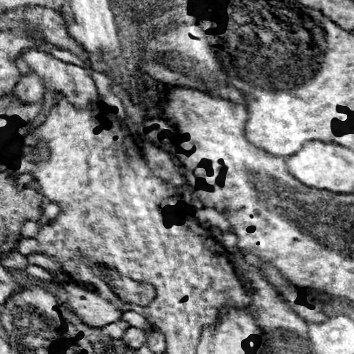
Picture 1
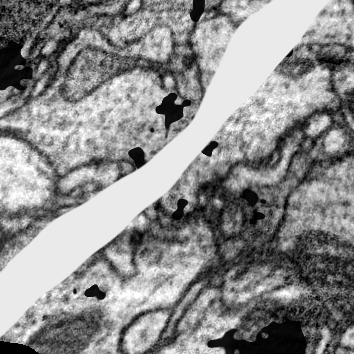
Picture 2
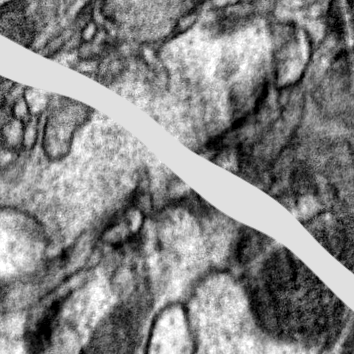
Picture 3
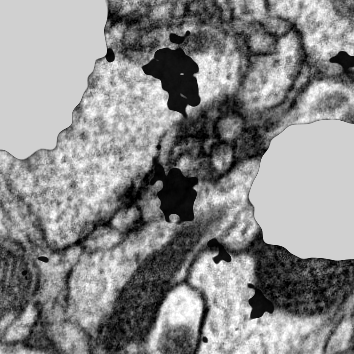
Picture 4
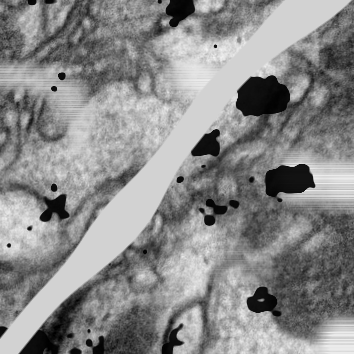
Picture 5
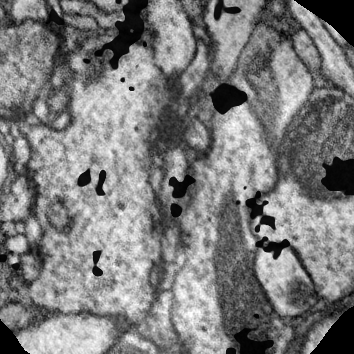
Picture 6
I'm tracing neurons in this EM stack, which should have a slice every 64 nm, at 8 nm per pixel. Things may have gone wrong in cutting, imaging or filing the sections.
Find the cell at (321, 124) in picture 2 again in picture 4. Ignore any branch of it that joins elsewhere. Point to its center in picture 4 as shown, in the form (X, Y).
(270, 76)

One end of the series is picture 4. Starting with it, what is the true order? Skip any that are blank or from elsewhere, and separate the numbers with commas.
4, 6, 1, 3, 5, 2

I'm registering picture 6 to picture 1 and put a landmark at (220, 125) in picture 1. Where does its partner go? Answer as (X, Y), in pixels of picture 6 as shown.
(246, 177)

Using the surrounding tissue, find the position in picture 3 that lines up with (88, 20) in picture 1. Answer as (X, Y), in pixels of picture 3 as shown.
(352, 80)

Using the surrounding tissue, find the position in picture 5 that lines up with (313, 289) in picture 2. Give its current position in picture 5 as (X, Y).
(334, 237)

